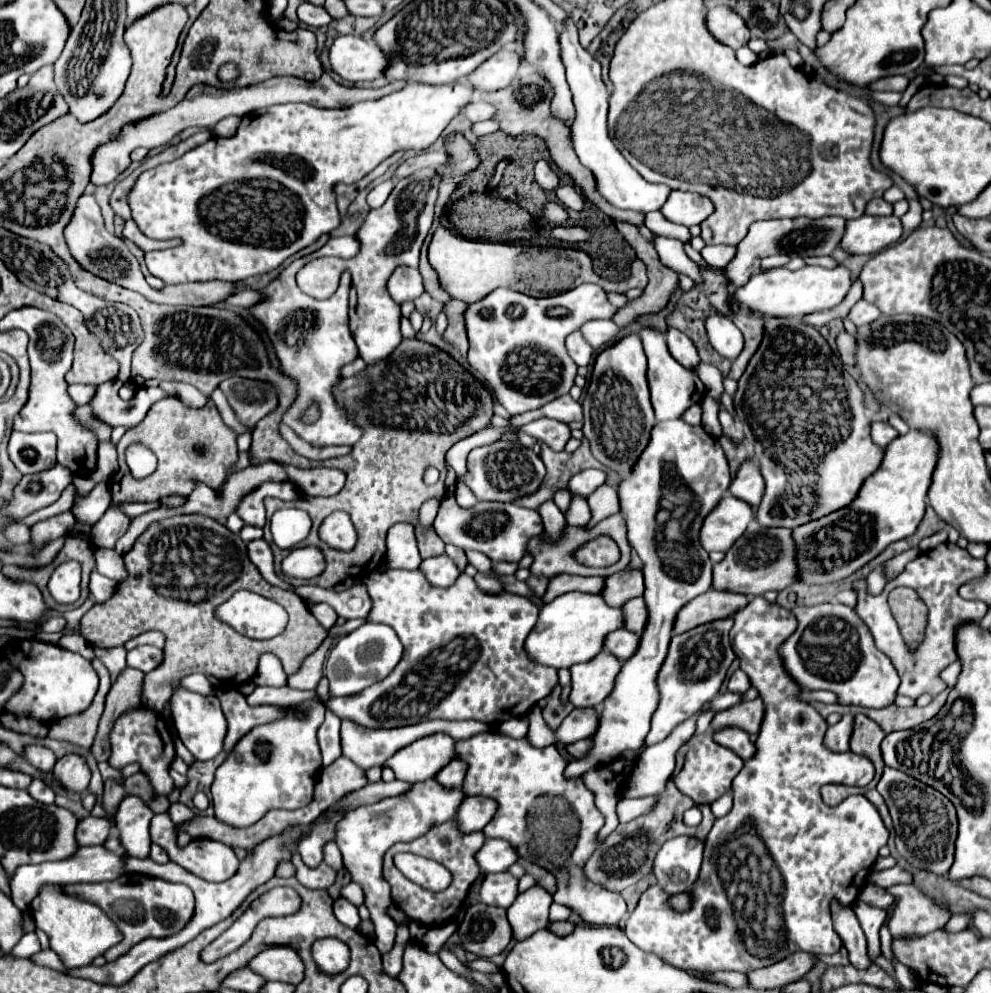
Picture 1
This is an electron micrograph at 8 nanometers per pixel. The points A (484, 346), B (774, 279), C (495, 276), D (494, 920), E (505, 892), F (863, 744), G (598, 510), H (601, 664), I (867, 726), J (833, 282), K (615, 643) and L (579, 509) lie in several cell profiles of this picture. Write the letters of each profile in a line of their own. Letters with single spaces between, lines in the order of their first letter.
A
B J
C
D
E
F I
G
H
K
L

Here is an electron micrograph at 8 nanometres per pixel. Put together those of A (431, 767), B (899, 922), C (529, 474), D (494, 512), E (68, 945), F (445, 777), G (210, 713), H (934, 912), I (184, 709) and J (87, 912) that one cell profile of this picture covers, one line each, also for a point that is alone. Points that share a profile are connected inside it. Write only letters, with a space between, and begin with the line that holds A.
A
B H
C
D
E J
F
G I

